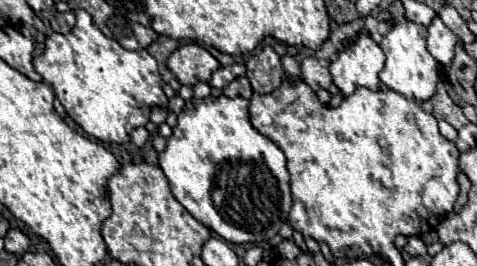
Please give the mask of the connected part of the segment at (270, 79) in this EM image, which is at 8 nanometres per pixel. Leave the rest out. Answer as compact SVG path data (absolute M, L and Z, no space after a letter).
M263 47L261 53L255 53L247 59L247 79L255 93L269 95L283 83L283 67L279 55L271 47Z

